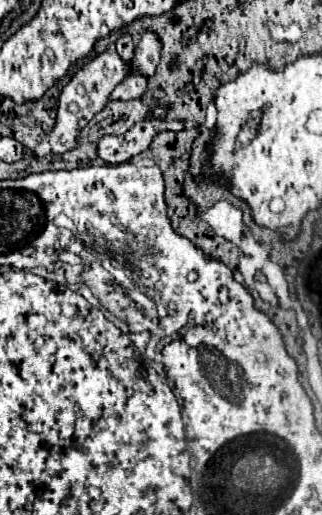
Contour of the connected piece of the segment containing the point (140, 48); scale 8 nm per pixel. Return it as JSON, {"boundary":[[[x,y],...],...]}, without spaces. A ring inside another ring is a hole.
{"boundary":[[[146,32],[146,34],[140,38],[140,42],[136,44],[136,48],[134,48],[132,68],[134,68],[138,74],[150,78],[150,76],[154,74],[158,62],[160,62],[160,48],[162,48],[162,44],[160,44],[158,36],[152,34],[152,32]]]}

